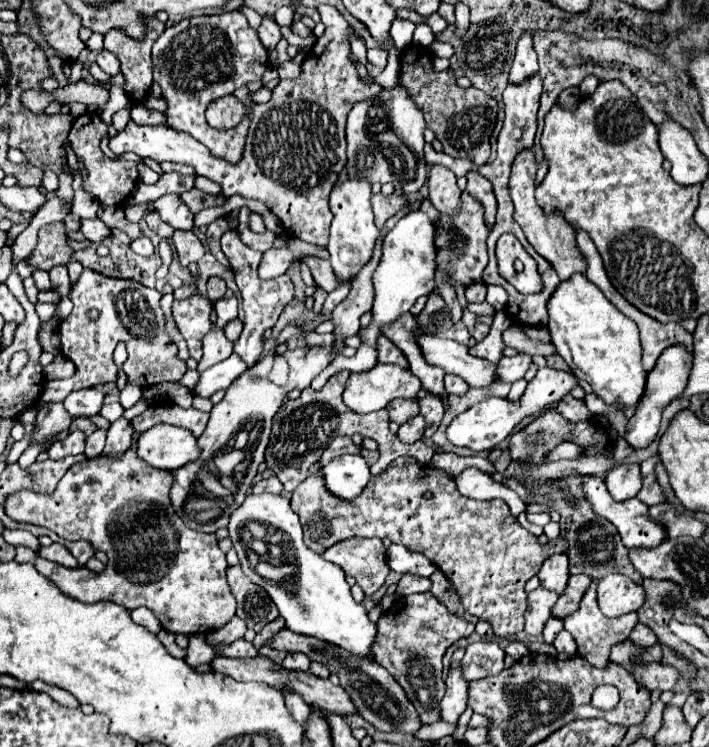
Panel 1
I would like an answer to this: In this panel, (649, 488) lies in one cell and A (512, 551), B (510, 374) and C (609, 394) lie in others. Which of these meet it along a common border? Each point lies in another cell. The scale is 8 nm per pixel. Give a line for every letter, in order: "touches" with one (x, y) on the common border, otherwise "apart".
A: apart
B: apart
C: apart

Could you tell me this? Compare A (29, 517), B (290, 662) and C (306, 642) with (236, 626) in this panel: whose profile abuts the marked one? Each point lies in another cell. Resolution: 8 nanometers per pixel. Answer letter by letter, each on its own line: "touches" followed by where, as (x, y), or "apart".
A: touches (220, 627)
B: apart
C: apart

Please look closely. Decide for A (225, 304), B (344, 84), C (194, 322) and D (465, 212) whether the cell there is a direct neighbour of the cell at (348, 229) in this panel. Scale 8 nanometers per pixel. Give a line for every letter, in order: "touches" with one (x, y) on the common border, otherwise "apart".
A: apart
B: touches (330, 212)
C: apart
D: apart

